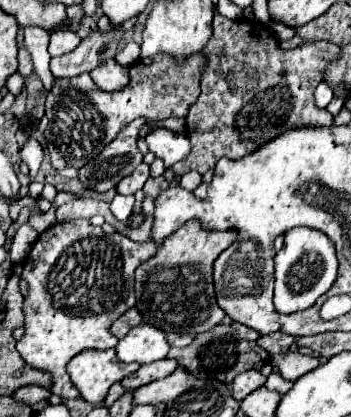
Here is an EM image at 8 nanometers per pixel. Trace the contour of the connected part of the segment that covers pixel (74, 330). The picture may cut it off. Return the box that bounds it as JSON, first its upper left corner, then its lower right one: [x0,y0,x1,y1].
[16,219,156,399]

